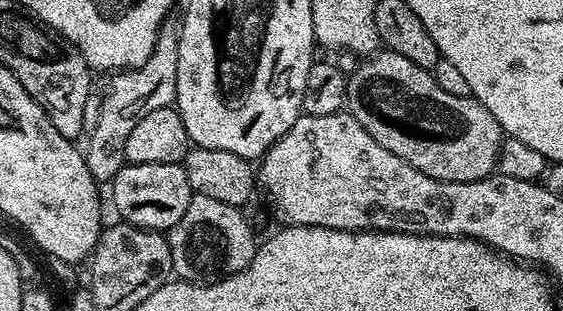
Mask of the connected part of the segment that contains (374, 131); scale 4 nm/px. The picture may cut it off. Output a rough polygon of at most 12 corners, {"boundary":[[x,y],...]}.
{"boundary":[[398,53],[366,56],[348,112],[436,181],[498,168],[503,130]]}

